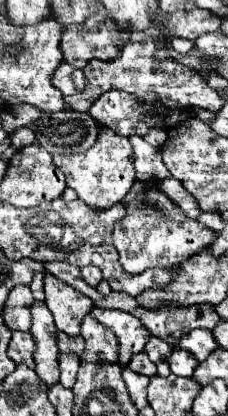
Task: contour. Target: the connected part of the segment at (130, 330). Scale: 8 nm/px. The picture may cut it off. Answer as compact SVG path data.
M95 307L91 311L91 315L117 335L117 339L119 339L119 365L121 367L127 367L129 359L135 353L141 353L145 343L151 337L149 331L145 331L145 327L133 315L129 315L125 311L105 311L105 309Z

